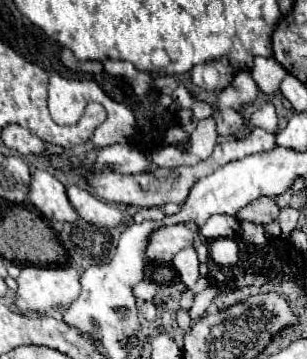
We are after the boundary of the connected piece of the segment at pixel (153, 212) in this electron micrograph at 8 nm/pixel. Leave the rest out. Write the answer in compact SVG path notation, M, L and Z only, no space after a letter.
M139 208L137 212L133 212L133 222L143 222L143 220L161 220L163 212L159 208Z

